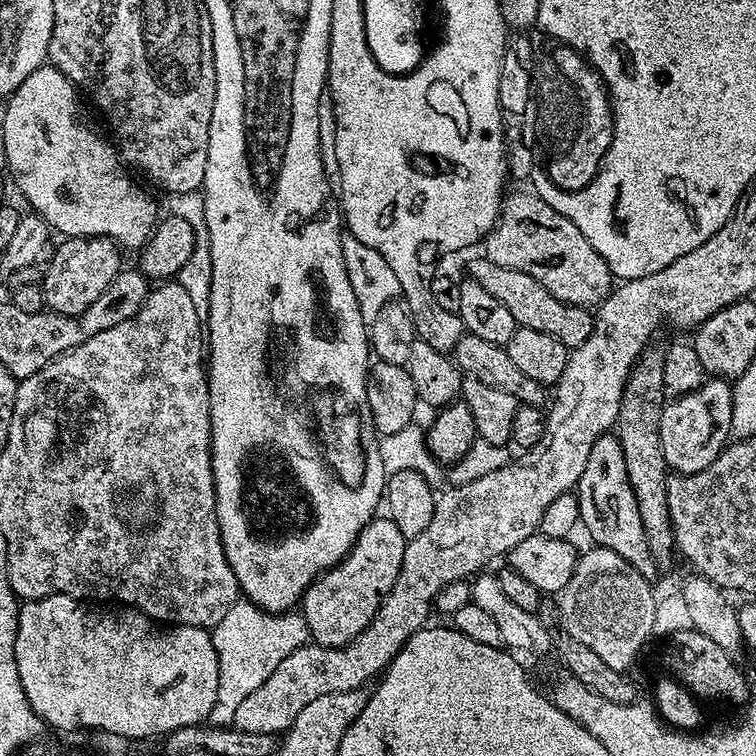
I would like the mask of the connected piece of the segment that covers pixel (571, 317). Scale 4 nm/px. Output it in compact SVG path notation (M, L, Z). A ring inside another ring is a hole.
M486 258L472 260L468 264L467 275L478 282L478 286L498 298L510 314L514 314L517 325L521 328L530 330L542 330L542 334L550 334L550 338L558 338L568 349L574 349L582 346L586 338L590 338L592 333L593 313L587 308L579 308L573 304L562 302L542 286L530 274L522 274L522 270L510 270L506 266L498 266L498 262L490 262Z

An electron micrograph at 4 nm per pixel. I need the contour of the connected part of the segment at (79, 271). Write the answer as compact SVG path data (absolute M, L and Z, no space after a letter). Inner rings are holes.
M69 236L59 241L44 270L42 287L45 305L63 316L77 316L102 295L122 270L122 249L108 236Z

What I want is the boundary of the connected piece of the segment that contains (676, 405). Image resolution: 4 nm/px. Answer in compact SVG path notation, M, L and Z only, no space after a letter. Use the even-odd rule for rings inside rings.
M708 378L702 387L685 396L669 399L662 410L662 454L669 469L693 476L710 466L733 435L731 426L733 385L723 378Z

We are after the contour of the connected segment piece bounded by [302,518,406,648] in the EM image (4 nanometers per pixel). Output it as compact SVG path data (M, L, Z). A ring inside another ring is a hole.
M373 518L360 531L360 537L352 551L328 571L316 577L315 582L304 591L302 597L302 615L308 623L309 634L315 643L323 648L344 648L351 644L356 636L362 634L370 626L374 614L380 609L380 602L398 578L398 570L402 566L402 554L406 543L402 530L398 530L396 523L390 518Z

